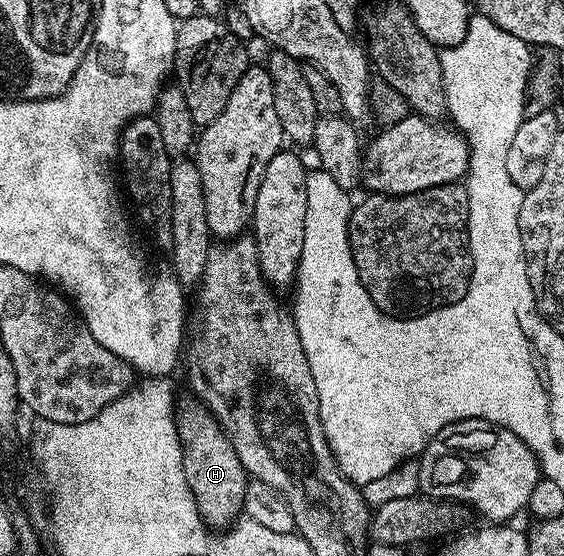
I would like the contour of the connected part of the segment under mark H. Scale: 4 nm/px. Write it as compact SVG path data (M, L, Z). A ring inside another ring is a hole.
M205 405L186 406L177 411L178 439L182 445L182 463L184 464L184 480L188 480L188 488L196 500L196 508L203 522L211 528L226 528L242 514L242 501L246 491L248 475L244 464L240 464L240 456L236 456L236 448L232 448L230 438L226 435L217 418Z

